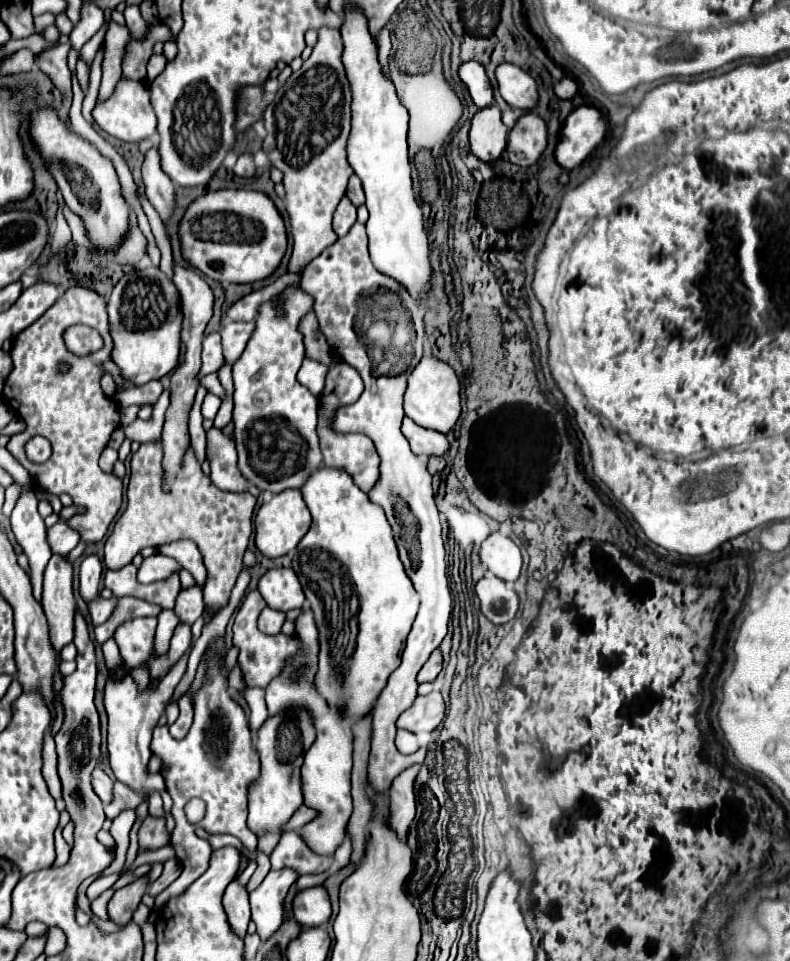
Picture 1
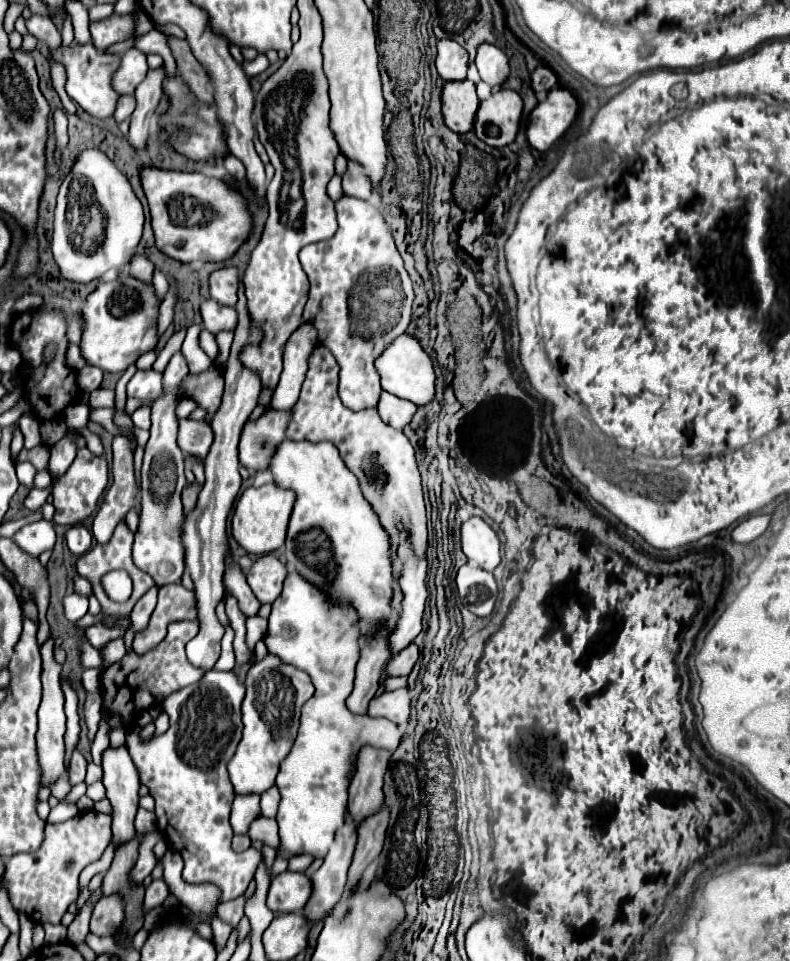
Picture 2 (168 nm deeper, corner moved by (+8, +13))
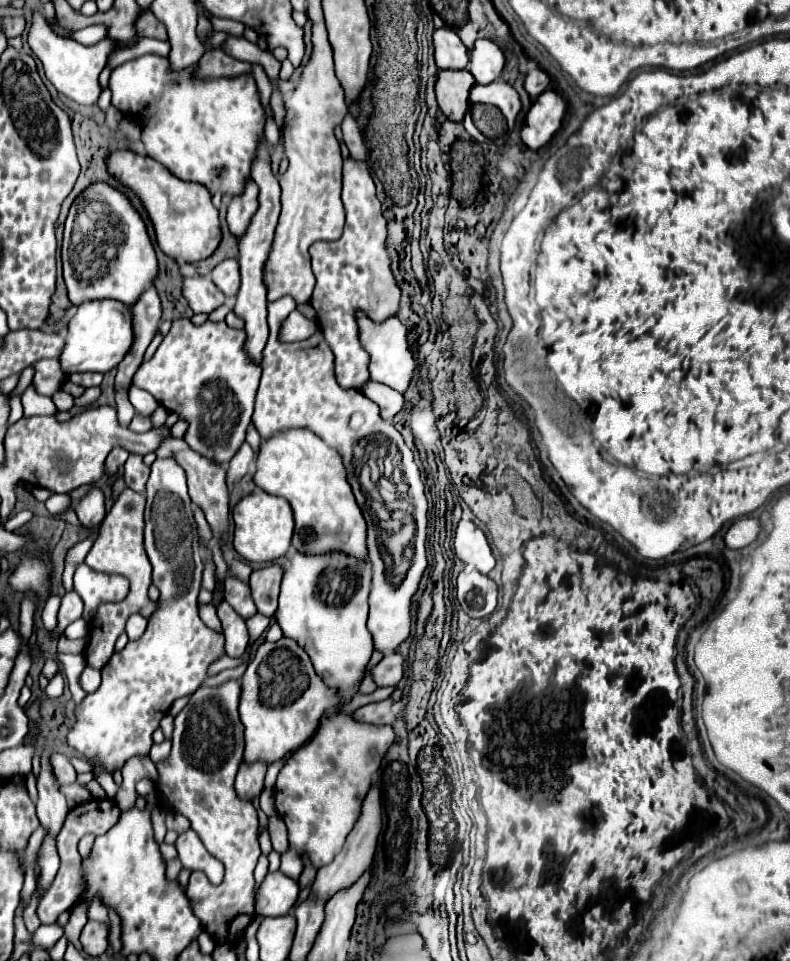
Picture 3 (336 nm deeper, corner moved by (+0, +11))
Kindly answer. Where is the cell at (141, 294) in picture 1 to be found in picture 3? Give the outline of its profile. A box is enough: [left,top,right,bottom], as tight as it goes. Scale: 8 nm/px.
[61,298,135,372]

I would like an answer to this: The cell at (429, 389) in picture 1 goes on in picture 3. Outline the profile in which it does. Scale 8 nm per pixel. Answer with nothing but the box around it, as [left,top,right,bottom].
[357,314,417,394]

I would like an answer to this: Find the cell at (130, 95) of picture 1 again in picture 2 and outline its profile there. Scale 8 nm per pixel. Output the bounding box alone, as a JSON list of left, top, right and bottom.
[49,42,121,118]

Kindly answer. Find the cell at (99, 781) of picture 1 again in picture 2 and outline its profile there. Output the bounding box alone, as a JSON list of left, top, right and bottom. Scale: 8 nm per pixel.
[67,752,85,784]

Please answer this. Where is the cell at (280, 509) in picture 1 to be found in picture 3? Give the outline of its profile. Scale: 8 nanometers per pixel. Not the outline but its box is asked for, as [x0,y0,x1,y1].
[233,490,295,564]

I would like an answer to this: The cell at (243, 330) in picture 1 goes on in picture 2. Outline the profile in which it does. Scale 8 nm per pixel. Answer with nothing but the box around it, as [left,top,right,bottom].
[199,298,237,334]

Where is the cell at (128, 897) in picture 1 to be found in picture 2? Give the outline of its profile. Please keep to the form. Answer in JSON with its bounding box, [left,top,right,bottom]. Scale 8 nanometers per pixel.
[89,896,123,936]

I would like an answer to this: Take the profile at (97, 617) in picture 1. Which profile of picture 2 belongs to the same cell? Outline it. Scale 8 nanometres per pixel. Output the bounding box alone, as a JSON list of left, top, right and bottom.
[63,594,89,622]

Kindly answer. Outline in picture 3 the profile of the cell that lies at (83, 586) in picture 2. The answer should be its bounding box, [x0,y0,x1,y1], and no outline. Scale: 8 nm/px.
[75,562,129,622]

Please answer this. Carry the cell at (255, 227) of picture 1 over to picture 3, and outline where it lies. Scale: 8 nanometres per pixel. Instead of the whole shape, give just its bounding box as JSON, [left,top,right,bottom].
[107,150,221,262]

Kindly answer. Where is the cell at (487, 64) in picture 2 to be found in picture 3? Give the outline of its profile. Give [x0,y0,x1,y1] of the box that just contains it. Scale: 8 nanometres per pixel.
[469,40,505,84]

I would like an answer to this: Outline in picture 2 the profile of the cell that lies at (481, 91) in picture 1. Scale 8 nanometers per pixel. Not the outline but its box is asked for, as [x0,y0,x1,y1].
[437,38,467,80]

